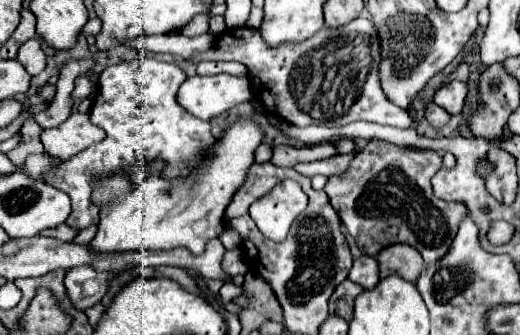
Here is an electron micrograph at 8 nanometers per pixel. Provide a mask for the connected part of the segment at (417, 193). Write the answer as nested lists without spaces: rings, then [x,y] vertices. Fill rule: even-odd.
[[[369,140],[351,162],[345,176],[329,178],[325,192],[361,252],[377,256],[383,248],[403,242],[415,246],[425,264],[433,264],[443,258],[461,220],[469,214],[463,204],[447,202],[433,194],[431,178],[439,168],[441,154],[433,150]]]

